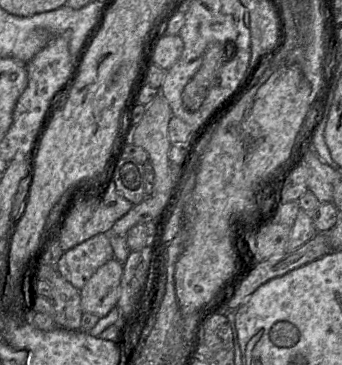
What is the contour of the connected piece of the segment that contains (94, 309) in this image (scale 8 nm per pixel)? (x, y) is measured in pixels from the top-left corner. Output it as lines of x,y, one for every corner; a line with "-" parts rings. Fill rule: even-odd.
115,258
99,267
80,290
83,313
102,318
116,307
122,274
123,264

